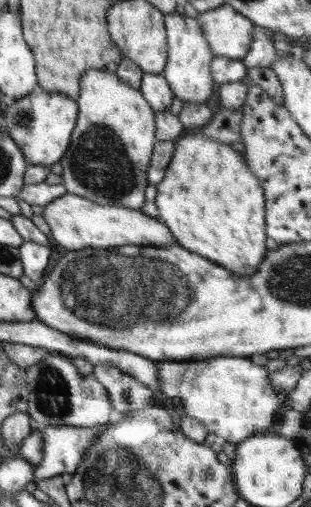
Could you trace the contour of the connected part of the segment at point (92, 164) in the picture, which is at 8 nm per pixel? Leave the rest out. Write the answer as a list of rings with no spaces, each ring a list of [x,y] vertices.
[[[88,70],[81,80],[81,96],[77,99],[80,113],[73,140],[60,161],[62,185],[68,193],[82,195],[101,206],[124,206],[135,210],[143,207],[147,174],[153,160],[155,144],[155,112],[142,91],[123,82],[113,71]]]

